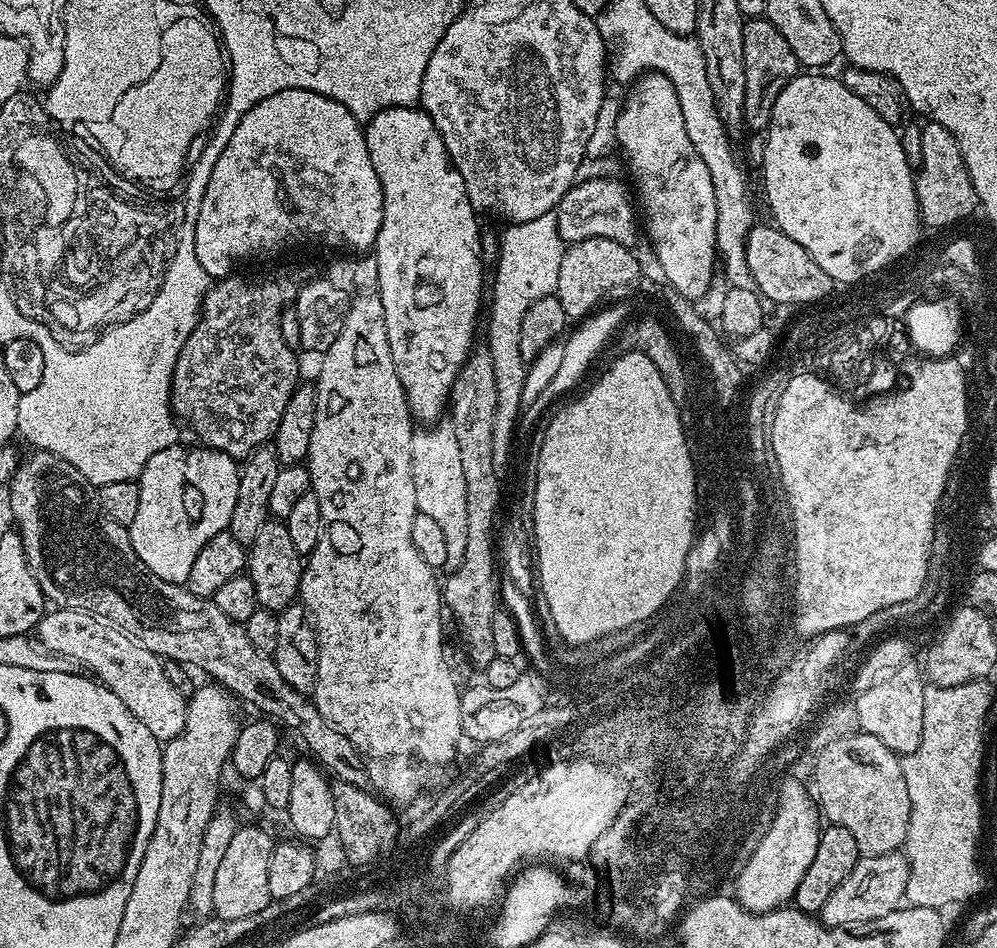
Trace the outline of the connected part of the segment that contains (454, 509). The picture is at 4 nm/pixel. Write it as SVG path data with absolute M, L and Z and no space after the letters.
M413 431L412 469L416 491L416 511L427 514L442 529L446 543L446 564L450 570L462 564L467 545L466 482L460 465L458 440L447 431L431 436L428 432Z

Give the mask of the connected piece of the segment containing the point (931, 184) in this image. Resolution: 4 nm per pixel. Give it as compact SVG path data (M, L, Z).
M931 122L921 127L921 134L922 164L914 172L920 223L925 229L948 228L951 224L966 219L972 211L977 211L976 191L954 134L950 134L946 126L938 126Z

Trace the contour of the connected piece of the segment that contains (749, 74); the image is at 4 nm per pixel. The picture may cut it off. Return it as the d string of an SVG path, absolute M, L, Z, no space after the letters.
M767 18L749 19L742 30L742 39L742 58L746 62L746 98L742 102L744 127L749 133L752 131L760 134L768 127L774 110L774 102L778 102L778 94L782 94L786 85L798 75L798 63L793 50L790 50L790 45L786 43L786 38L782 38L778 26L771 24Z

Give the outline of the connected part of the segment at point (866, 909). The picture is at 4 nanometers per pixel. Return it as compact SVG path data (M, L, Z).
M899 851L877 856L861 855L854 870L846 874L846 882L842 882L842 886L838 886L834 894L830 894L826 906L822 906L822 910L818 913L820 923L828 928L838 928L874 922L874 918L890 914L905 903L908 870L908 860Z

